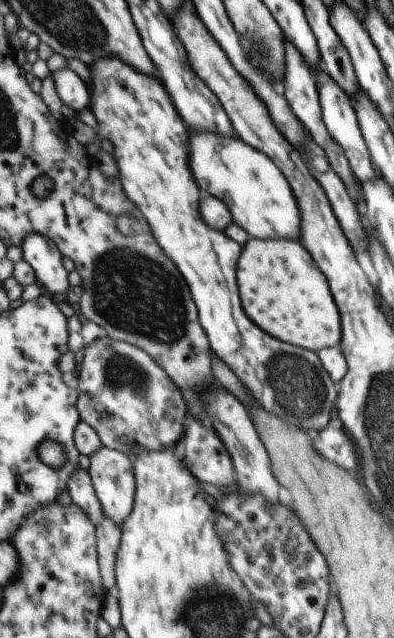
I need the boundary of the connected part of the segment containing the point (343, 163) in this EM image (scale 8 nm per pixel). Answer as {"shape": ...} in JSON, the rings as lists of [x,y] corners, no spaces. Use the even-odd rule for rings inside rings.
{"shape":[[[283,41],[284,46],[284,71],[282,72],[282,83],[284,86],[284,99],[287,101],[291,112],[300,122],[305,132],[324,150],[323,158],[327,159],[327,165],[331,166],[346,186],[346,190],[353,198],[361,196],[360,183],[355,180],[343,149],[337,144],[325,128],[321,118],[321,109],[318,101],[318,90],[315,84],[314,74],[306,60],[301,56],[298,48],[289,41]]]}

